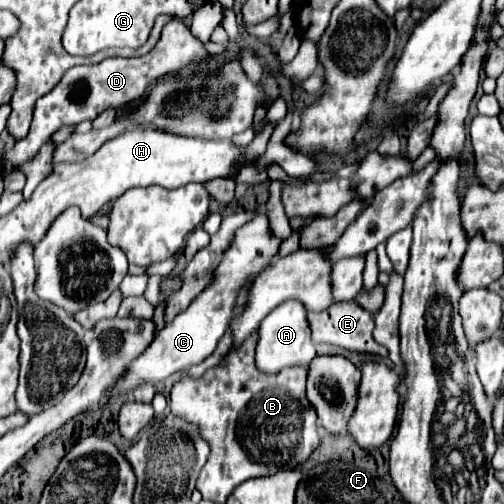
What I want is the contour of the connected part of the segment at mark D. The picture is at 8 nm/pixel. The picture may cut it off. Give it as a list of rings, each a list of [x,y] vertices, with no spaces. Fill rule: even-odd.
[[[174,18],[168,24],[164,24],[158,44],[144,56],[106,58],[100,64],[92,64],[92,66],[72,66],[70,70],[64,72],[60,84],[36,102],[30,132],[24,140],[18,140],[14,146],[18,164],[28,162],[32,156],[36,156],[40,146],[46,144],[60,126],[94,120],[108,106],[124,108],[126,104],[140,100],[154,78],[164,76],[168,72],[176,72],[188,64],[200,64],[204,62],[204,58],[206,58],[206,50],[202,48],[202,42],[190,34],[188,26],[184,26],[182,20]]]

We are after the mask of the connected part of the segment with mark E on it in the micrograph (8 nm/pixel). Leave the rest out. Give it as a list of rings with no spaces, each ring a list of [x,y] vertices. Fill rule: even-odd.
[[[350,300],[350,302],[334,302],[324,312],[310,312],[308,322],[310,322],[310,330],[312,330],[312,340],[316,344],[332,344],[332,346],[340,346],[340,348],[346,348],[346,350],[388,356],[388,350],[382,344],[378,344],[374,340],[374,336],[372,336],[374,322],[372,322],[370,314],[354,300]]]

